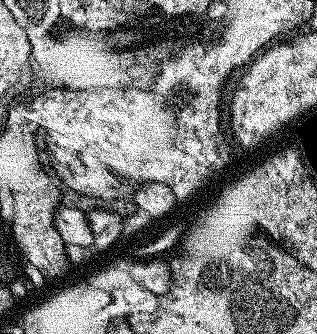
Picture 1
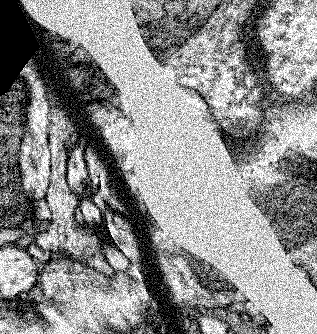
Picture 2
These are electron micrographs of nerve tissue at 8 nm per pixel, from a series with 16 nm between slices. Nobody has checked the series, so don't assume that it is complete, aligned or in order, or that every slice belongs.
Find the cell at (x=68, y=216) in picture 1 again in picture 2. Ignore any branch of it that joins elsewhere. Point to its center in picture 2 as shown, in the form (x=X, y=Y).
(x=77, y=175)

